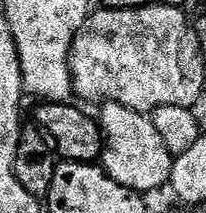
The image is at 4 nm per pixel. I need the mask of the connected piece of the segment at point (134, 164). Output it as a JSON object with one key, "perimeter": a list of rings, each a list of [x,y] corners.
{"perimeter":[[[115,102],[101,103],[99,110],[102,111],[97,111],[96,117],[104,135],[100,165],[106,174],[112,176],[116,184],[124,184],[124,188],[143,196],[149,195],[149,190],[165,187],[170,181],[174,158],[168,148],[164,148],[164,139],[156,132],[153,117]]]}

